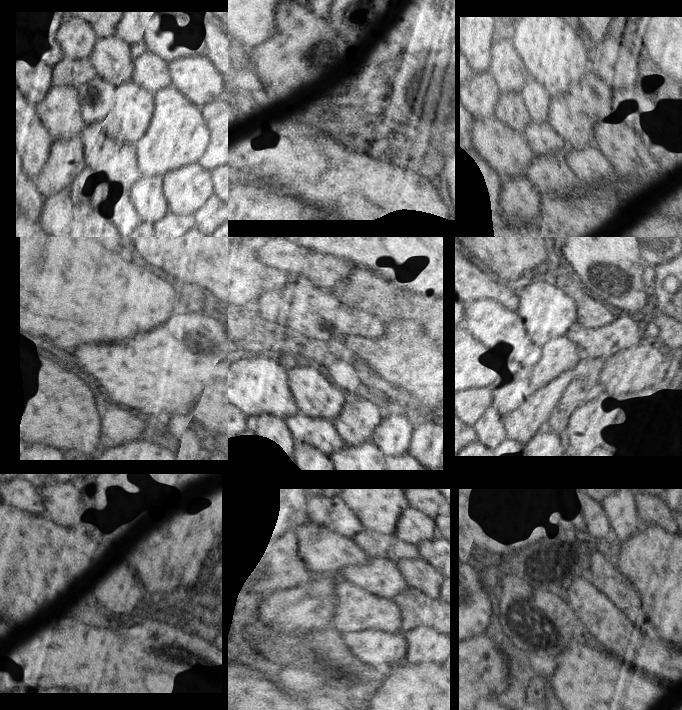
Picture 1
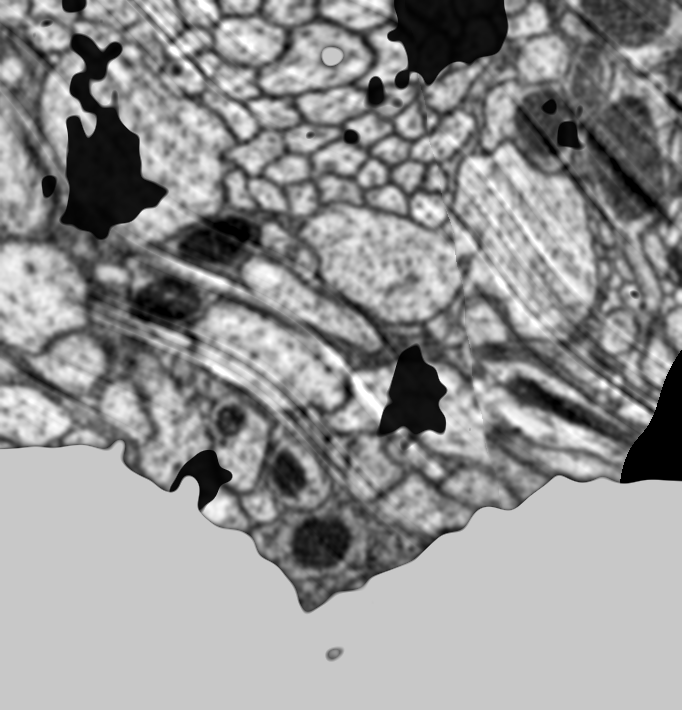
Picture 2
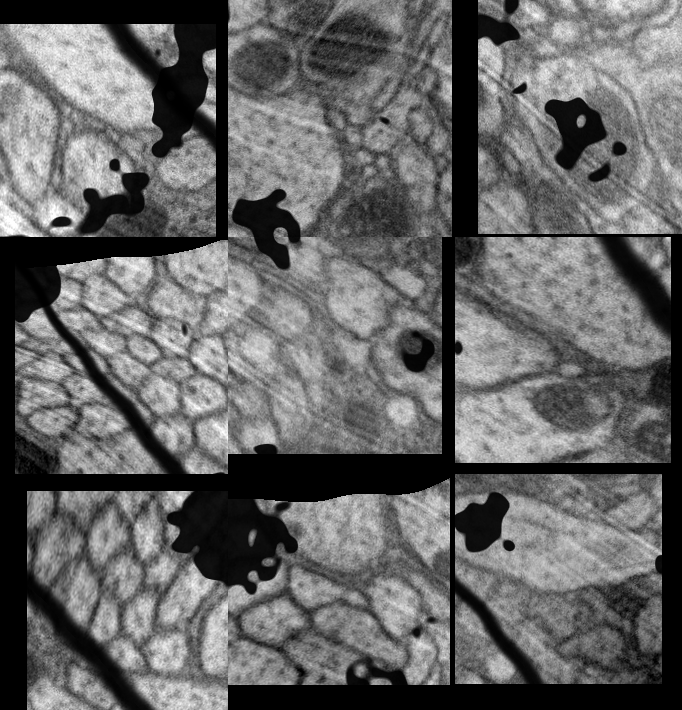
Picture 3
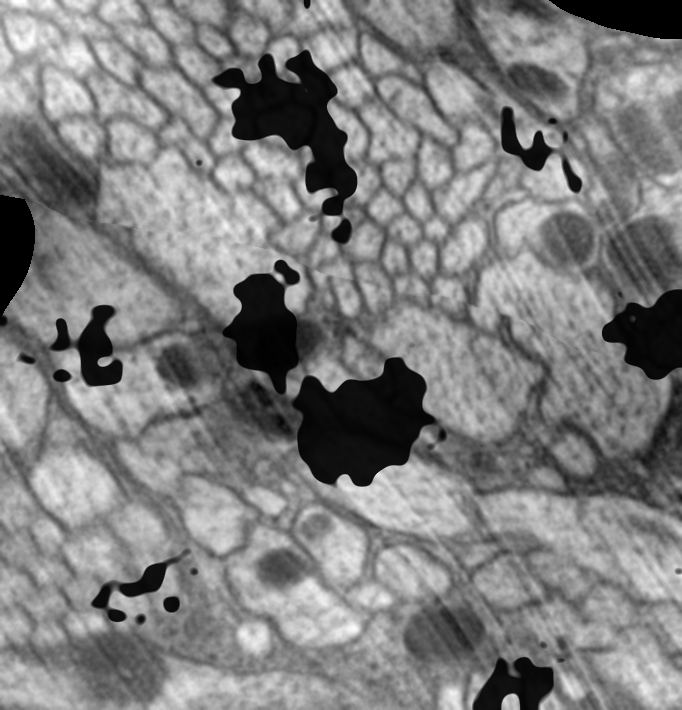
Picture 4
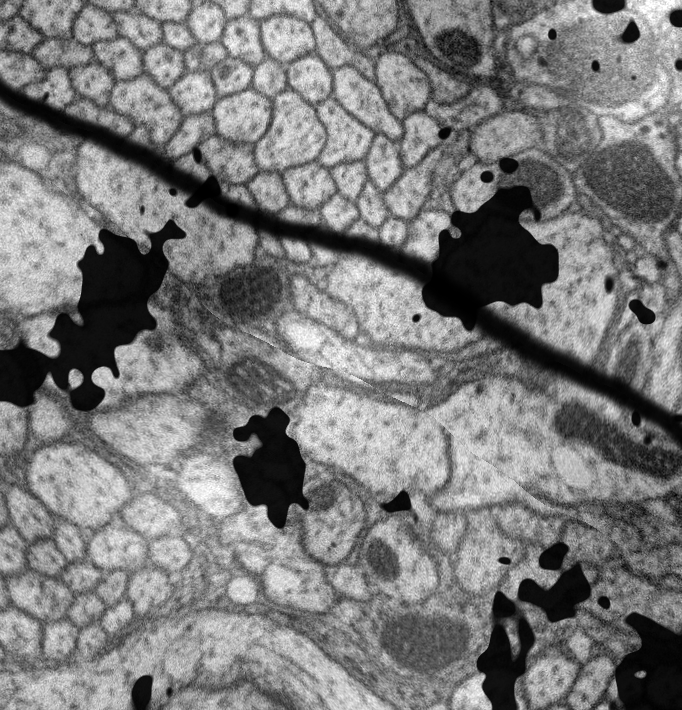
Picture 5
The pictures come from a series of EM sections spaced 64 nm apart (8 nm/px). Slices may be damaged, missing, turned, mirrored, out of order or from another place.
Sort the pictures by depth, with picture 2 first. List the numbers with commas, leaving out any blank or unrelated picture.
2, 5, 1, 4, 3

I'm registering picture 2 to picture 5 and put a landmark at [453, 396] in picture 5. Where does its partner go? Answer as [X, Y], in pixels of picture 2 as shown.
[387, 364]

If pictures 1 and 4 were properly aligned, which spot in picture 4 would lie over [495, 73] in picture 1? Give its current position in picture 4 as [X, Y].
[6, 521]

